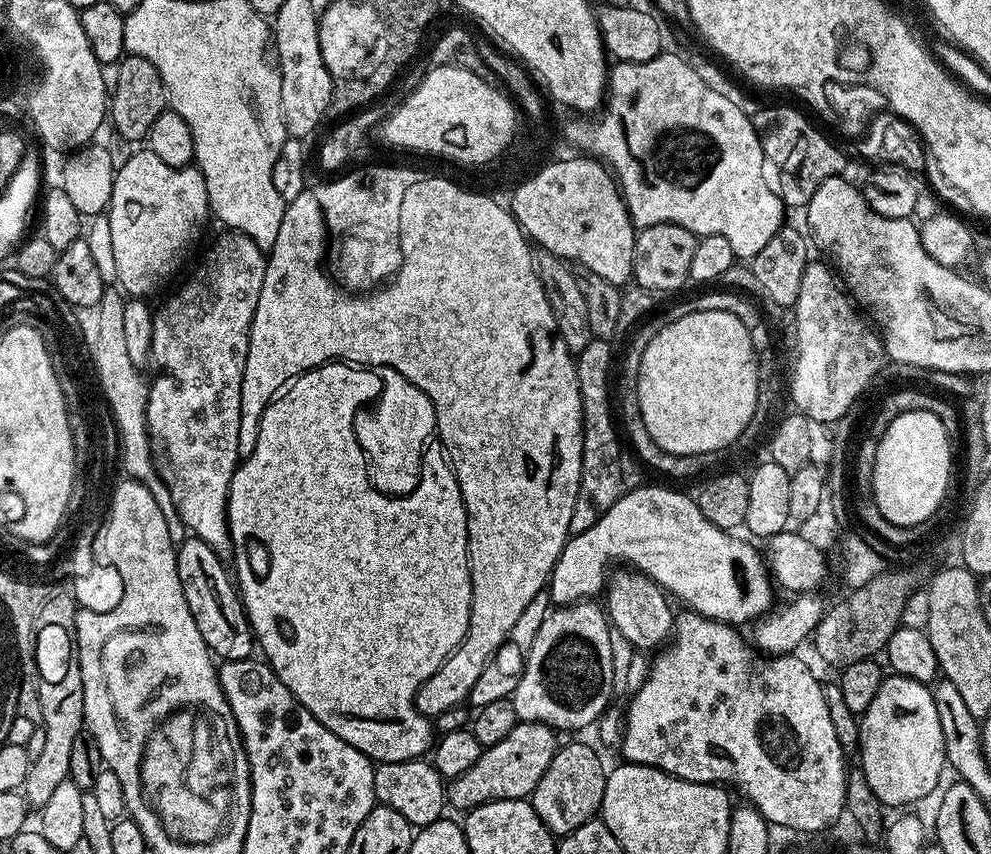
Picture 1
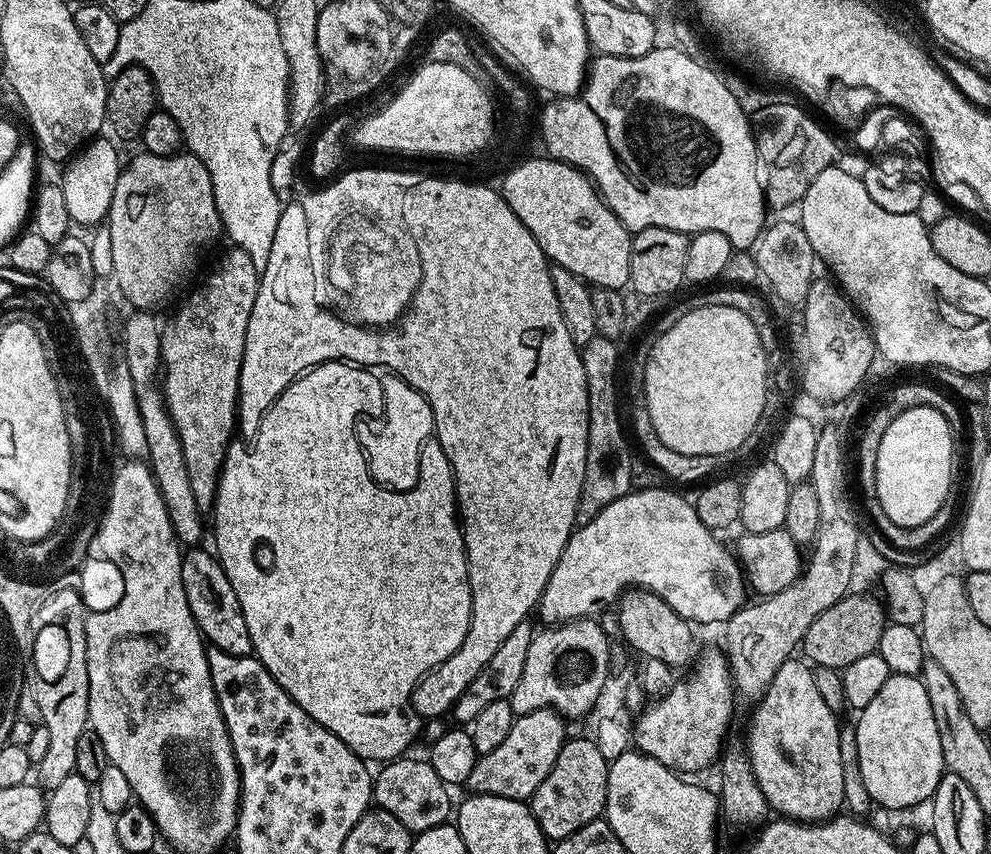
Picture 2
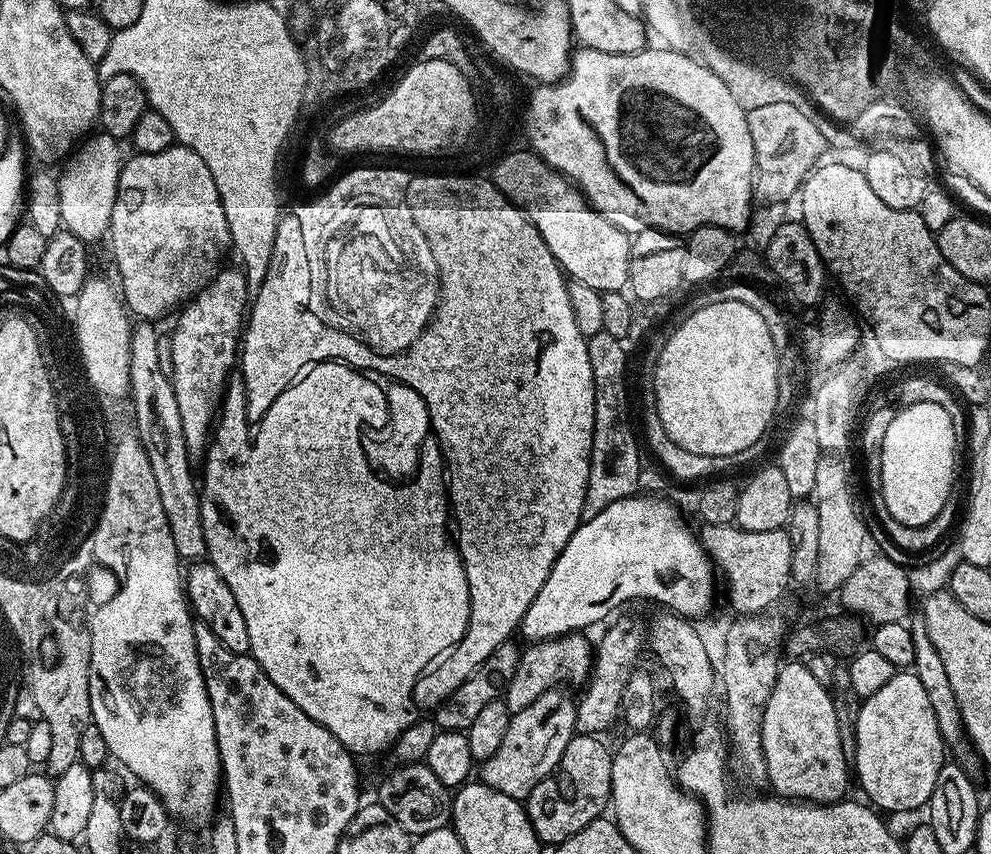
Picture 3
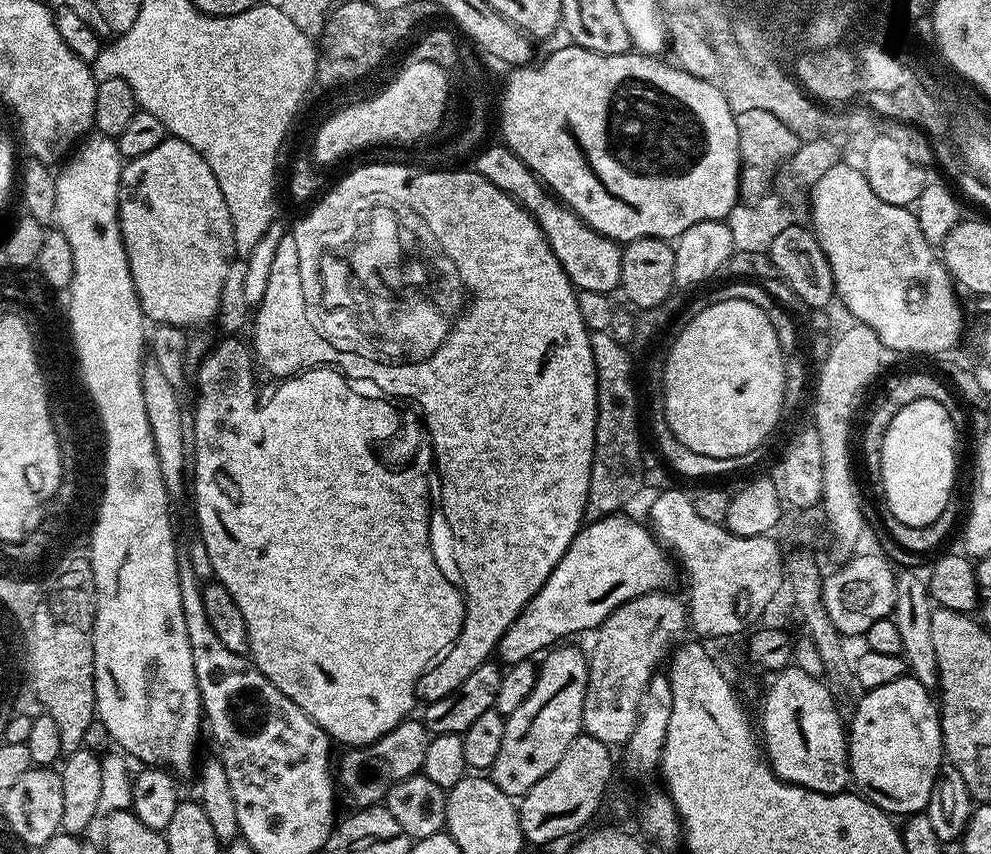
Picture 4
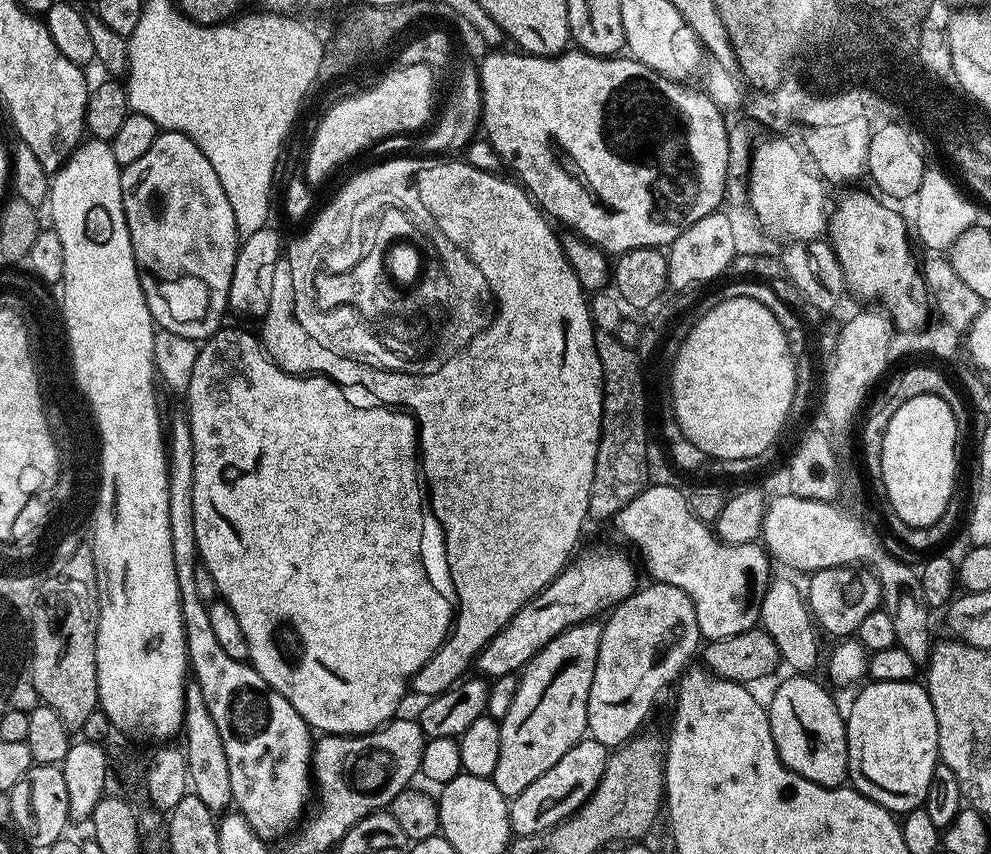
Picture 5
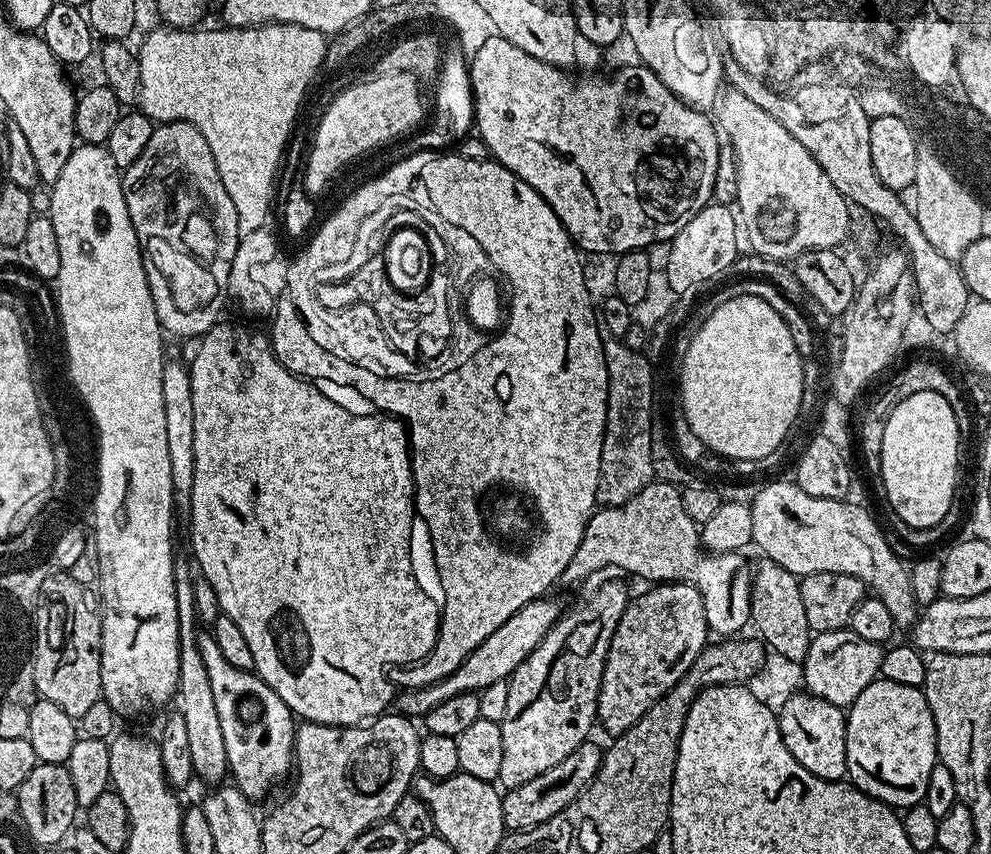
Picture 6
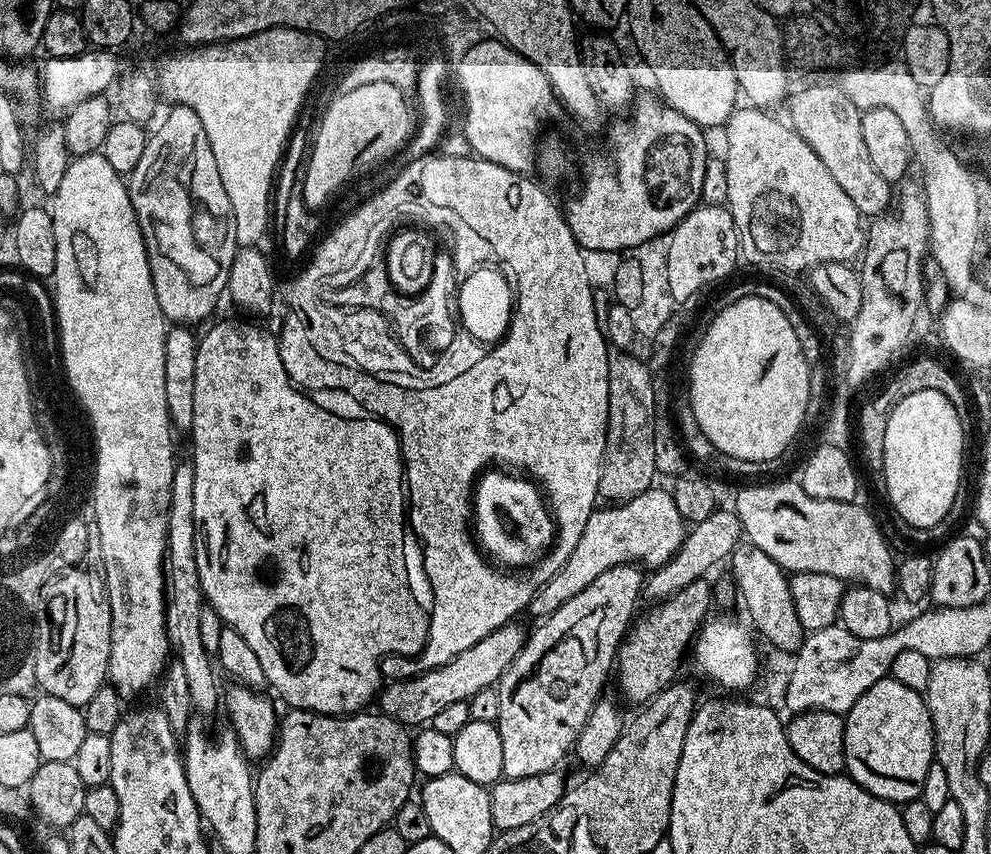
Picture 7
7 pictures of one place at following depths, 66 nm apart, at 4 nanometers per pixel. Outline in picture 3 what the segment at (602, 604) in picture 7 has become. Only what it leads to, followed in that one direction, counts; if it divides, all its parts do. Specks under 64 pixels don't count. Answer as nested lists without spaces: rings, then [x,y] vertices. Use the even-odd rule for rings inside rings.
[[[563,687],[551,688],[530,706],[512,713],[512,721],[498,751],[478,768],[479,783],[498,790],[510,798],[524,802],[528,795],[558,766],[562,754],[576,731],[577,701]]]

